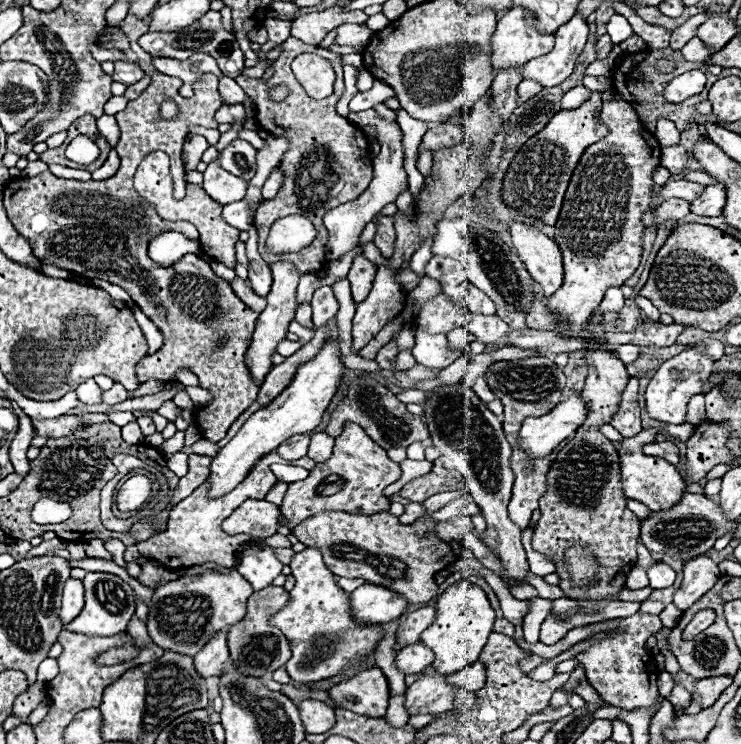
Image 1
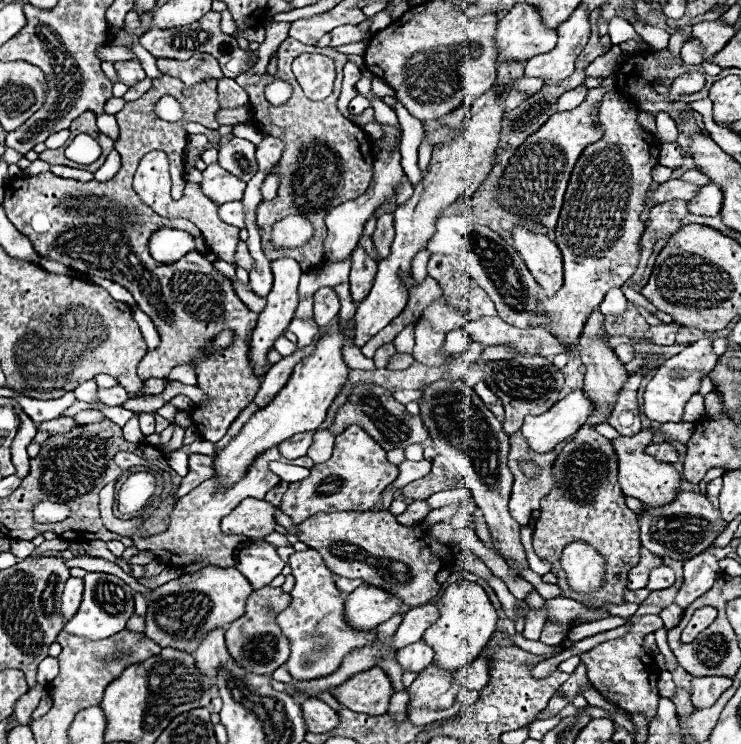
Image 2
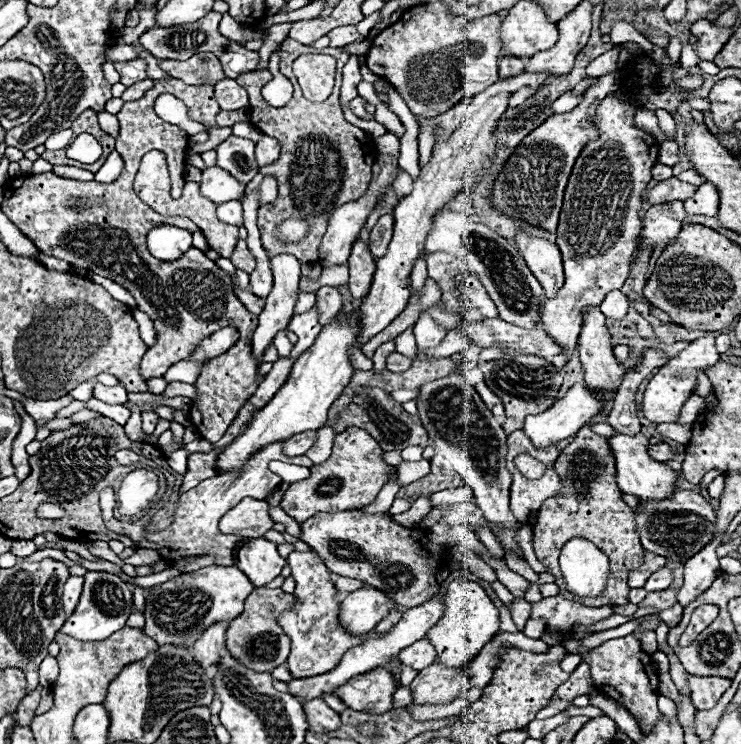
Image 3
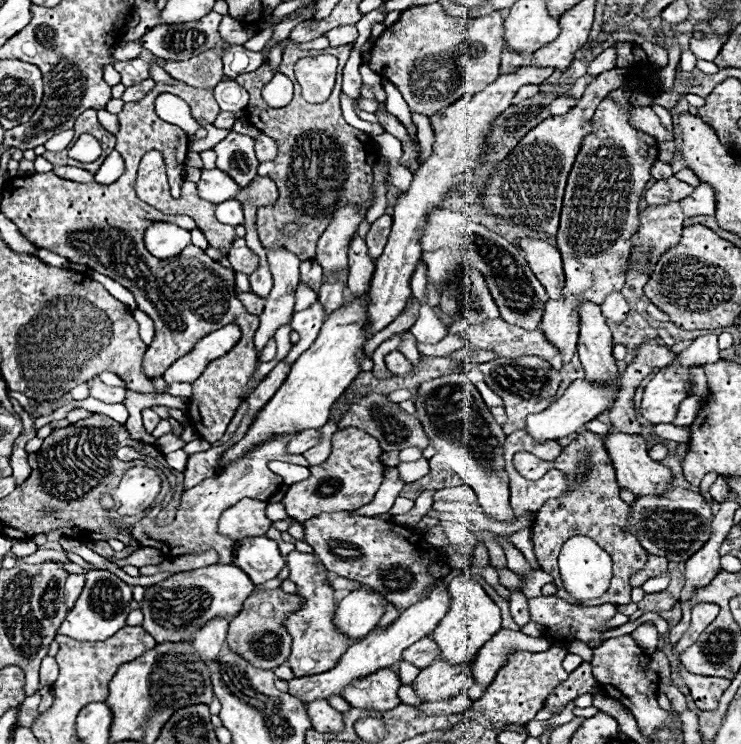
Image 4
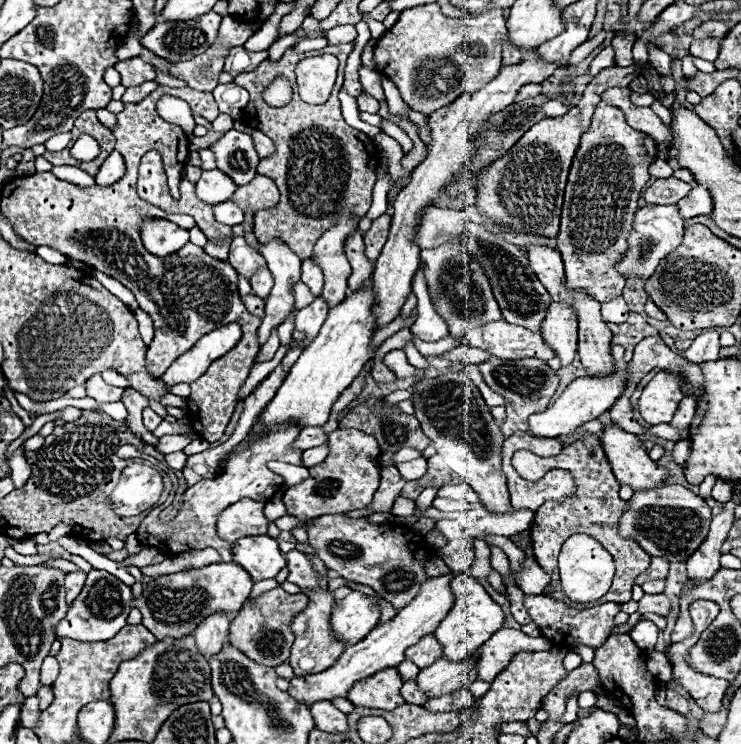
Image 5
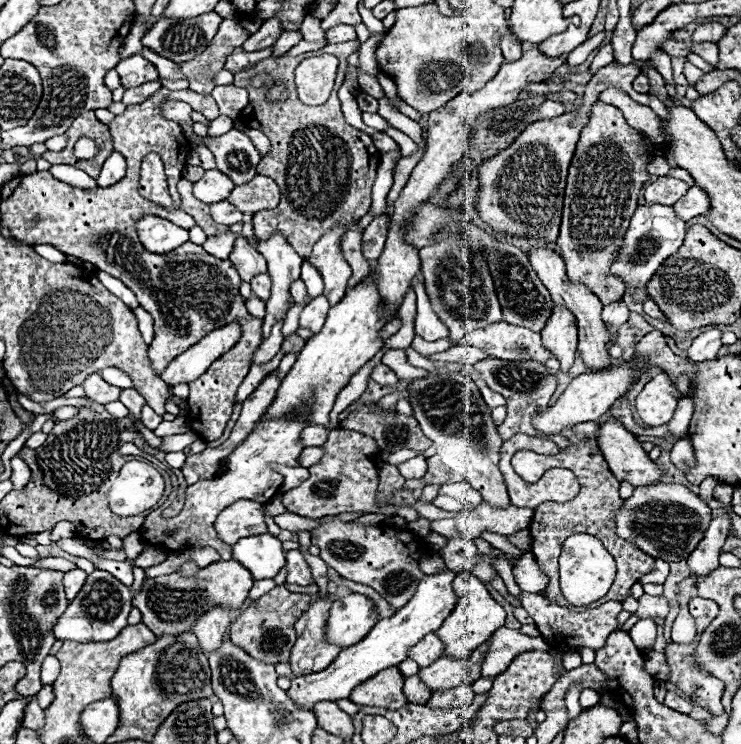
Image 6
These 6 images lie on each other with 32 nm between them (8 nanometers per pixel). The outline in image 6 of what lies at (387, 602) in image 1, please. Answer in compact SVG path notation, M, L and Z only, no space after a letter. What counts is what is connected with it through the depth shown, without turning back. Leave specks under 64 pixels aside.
M354 592L332 604L326 638L338 646L352 646L352 642L360 642L376 622L378 610L374 602Z

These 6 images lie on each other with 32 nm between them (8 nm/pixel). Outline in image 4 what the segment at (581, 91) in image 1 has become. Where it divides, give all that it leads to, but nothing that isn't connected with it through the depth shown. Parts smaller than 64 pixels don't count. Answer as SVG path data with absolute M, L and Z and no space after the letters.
M558 96L550 106L548 106L548 110L550 110L550 114L552 116L560 116L560 114L564 114L564 112L568 112L572 106L576 106L576 98L572 98L572 96Z

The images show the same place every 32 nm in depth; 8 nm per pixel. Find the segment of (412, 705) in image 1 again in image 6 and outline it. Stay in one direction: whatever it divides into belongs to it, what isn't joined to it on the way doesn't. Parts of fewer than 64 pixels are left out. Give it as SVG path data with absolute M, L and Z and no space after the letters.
M486 644L476 648L470 658L454 660L442 656L430 666L420 670L420 680L432 694L452 690L460 684L472 684L474 680L480 678L480 664L484 660L484 652L486 652Z

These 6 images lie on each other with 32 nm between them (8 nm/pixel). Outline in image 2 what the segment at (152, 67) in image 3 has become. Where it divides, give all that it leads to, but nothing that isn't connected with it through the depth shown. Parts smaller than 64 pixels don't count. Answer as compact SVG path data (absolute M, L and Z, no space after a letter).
M137 40L133 42L132 50L135 53L136 58L140 60L147 77L154 79L162 75L156 66L156 58L152 56L152 54L150 54L147 50L142 48Z

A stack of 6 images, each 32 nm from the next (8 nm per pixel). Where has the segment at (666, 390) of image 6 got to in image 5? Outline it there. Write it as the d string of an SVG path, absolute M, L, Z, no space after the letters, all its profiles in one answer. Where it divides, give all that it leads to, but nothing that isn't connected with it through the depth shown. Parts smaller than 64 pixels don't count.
M660 370L644 388L640 400L638 400L638 410L642 418L656 426L662 422L672 422L674 412L684 398L682 392L682 374L672 374L666 370Z

